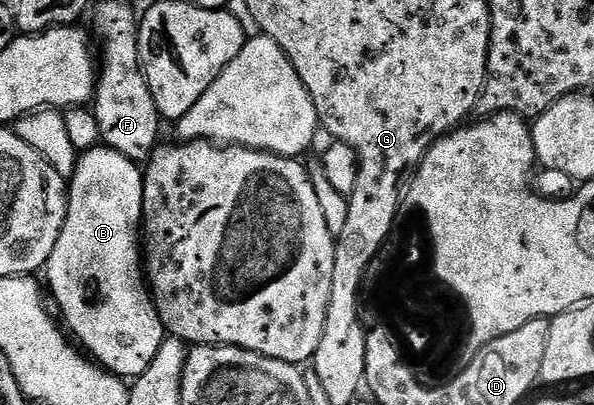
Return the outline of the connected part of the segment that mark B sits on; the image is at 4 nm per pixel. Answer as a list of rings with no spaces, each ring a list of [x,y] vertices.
[[[106,146],[91,148],[82,153],[75,163],[74,174],[69,178],[67,217],[63,223],[63,233],[57,238],[57,246],[53,246],[53,254],[47,259],[45,269],[47,280],[51,283],[51,292],[63,311],[62,323],[69,332],[71,327],[70,335],[106,371],[113,372],[120,378],[140,376],[149,362],[157,358],[157,350],[165,338],[159,311],[155,309],[155,301],[145,279],[145,260],[141,255],[143,173],[144,169],[136,161],[125,158],[125,154],[117,154],[117,150]]]

